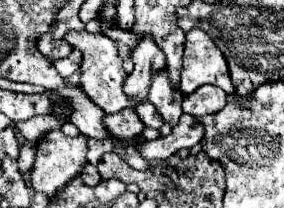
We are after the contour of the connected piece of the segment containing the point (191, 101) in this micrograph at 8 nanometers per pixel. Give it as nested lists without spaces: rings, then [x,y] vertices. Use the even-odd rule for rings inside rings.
[[[203,85],[189,95],[183,95],[183,111],[195,117],[217,113],[227,105],[227,95],[215,85]]]

